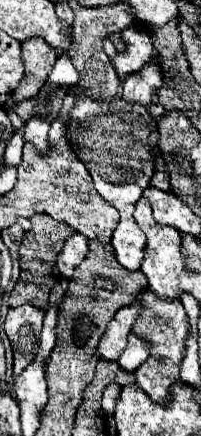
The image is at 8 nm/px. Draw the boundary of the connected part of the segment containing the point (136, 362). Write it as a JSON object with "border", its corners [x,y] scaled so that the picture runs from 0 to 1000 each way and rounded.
{"border":[[[652,759],[642,764],[642,787],[632,787],[632,796],[602,810],[582,833],[632,851],[672,851],[711,828],[741,823],[741,796],[751,796],[751,787],[721,773],[692,773]]]}

